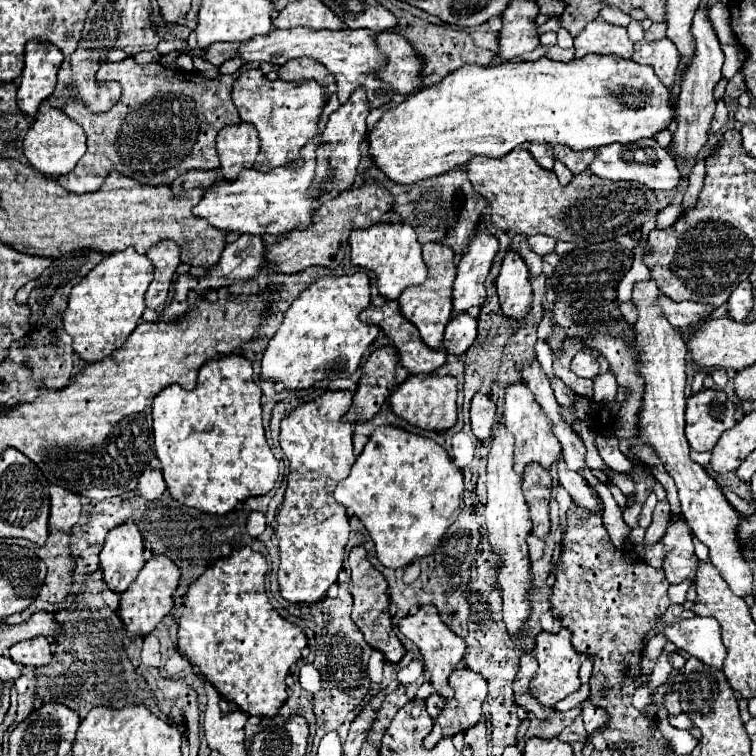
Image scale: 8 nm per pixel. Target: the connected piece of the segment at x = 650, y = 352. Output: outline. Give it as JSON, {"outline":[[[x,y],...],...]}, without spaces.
{"outline":[[[655,280],[637,282],[633,288],[631,302],[637,308],[635,330],[635,352],[639,358],[639,374],[645,380],[643,406],[639,408],[639,438],[643,444],[655,448],[655,454],[663,462],[669,476],[675,480],[679,490],[679,500],[683,508],[683,518],[687,520],[693,534],[709,548],[711,564],[721,572],[723,580],[729,584],[735,596],[755,596],[753,594],[753,574],[747,566],[741,546],[737,540],[739,516],[735,508],[727,502],[725,494],[719,490],[717,482],[707,474],[703,466],[689,458],[689,442],[685,438],[685,354],[687,346],[683,336],[669,324],[663,316],[661,306],[657,306],[659,290]]]}

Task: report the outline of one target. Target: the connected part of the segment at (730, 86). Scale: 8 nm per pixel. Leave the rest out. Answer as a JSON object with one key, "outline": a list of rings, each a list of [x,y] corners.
{"outline":[[[737,72],[729,82],[727,82],[727,96],[731,98],[739,98],[745,92],[745,82],[743,82],[743,74]]]}

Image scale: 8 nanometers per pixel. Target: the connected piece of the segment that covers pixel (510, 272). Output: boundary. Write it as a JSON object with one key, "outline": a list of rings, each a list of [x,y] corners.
{"outline":[[[507,250],[503,258],[501,272],[497,276],[497,294],[501,302],[501,310],[507,318],[523,320],[531,306],[531,284],[529,270],[523,258],[515,250]]]}

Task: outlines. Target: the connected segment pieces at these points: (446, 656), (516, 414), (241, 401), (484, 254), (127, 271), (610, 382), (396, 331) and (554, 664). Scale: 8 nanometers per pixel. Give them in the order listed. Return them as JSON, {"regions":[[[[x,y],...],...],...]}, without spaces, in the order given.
{"regions":[[[[423,606],[423,608],[417,610],[417,614],[401,618],[401,620],[399,620],[399,630],[401,630],[411,642],[417,644],[417,648],[419,648],[419,652],[421,652],[421,656],[423,656],[425,670],[429,670],[429,674],[431,674],[431,684],[433,684],[435,692],[437,692],[439,696],[443,696],[445,700],[449,700],[451,694],[453,694],[453,690],[451,690],[447,678],[449,678],[449,674],[457,668],[459,660],[463,658],[463,654],[465,654],[465,642],[463,642],[457,634],[453,634],[453,632],[447,628],[447,624],[441,622],[441,618],[439,618],[435,606]]],[[[525,382],[509,384],[505,390],[505,412],[503,424],[515,436],[515,472],[521,476],[529,462],[539,462],[543,468],[549,468],[561,456],[559,440],[551,430],[551,422],[547,422],[547,414],[543,414],[541,406],[535,402],[531,390],[527,390]]],[[[223,356],[219,360],[211,360],[207,362],[201,370],[199,370],[199,384],[195,390],[183,390],[181,386],[169,386],[165,390],[159,392],[159,396],[155,396],[153,400],[153,446],[155,446],[155,454],[161,462],[161,472],[163,472],[163,478],[165,478],[165,484],[167,484],[167,490],[171,494],[171,498],[175,498],[179,504],[183,506],[191,506],[191,508],[197,508],[199,512],[205,512],[205,514],[227,514],[235,508],[237,502],[243,502],[251,496],[263,496],[267,494],[269,490],[273,490],[275,482],[277,482],[277,458],[273,456],[267,440],[265,440],[265,430],[263,430],[263,424],[261,424],[261,388],[253,382],[253,368],[251,368],[251,362],[243,356]]],[[[477,230],[471,238],[469,252],[461,256],[457,266],[457,278],[453,282],[453,316],[469,312],[469,308],[481,308],[485,294],[485,278],[491,262],[499,250],[499,242],[487,230]]],[[[127,248],[105,256],[69,294],[63,328],[73,338],[73,350],[85,362],[99,362],[125,344],[145,310],[143,294],[153,278],[153,264],[145,254]]],[[[611,370],[599,374],[593,382],[595,382],[595,394],[593,394],[595,402],[613,402],[615,400],[617,380],[615,380],[615,374]]],[[[393,300],[393,302],[383,302],[381,306],[373,306],[373,304],[371,304],[369,308],[365,308],[365,310],[361,312],[359,318],[361,318],[363,322],[367,322],[367,324],[373,324],[373,326],[381,328],[381,330],[387,334],[387,338],[389,338],[389,340],[393,342],[393,346],[397,348],[401,366],[405,366],[405,368],[409,370],[409,374],[431,374],[433,370],[437,370],[439,366],[445,364],[447,352],[445,352],[445,350],[431,350],[429,346],[425,346],[425,344],[421,342],[421,336],[419,336],[419,332],[417,332],[417,328],[399,314],[399,304],[397,304],[395,300]]],[[[561,628],[557,634],[539,632],[537,638],[535,638],[533,654],[535,654],[539,668],[533,676],[533,680],[529,682],[529,692],[541,702],[541,706],[553,708],[559,700],[563,700],[565,696],[579,690],[581,680],[579,680],[577,672],[579,672],[579,666],[581,666],[581,654],[577,654],[575,648],[571,646],[571,632],[567,628]]]]}

